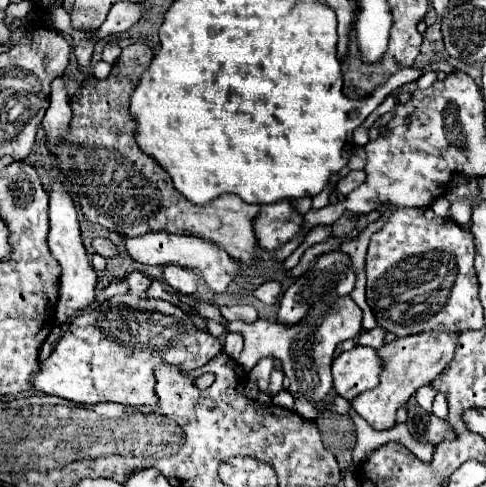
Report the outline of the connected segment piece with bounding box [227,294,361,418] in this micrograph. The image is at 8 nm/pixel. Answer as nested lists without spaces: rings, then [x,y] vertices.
[[[327,294],[317,300],[311,312],[297,326],[283,326],[279,322],[257,320],[253,324],[245,322],[227,322],[229,332],[237,332],[243,336],[245,346],[239,356],[239,364],[245,370],[251,370],[261,358],[273,356],[283,362],[283,370],[289,378],[289,392],[295,398],[295,412],[303,418],[319,418],[323,412],[319,404],[333,388],[331,378],[331,362],[335,346],[343,340],[355,338],[361,330],[361,308],[351,300],[351,296],[339,298],[335,294]]]

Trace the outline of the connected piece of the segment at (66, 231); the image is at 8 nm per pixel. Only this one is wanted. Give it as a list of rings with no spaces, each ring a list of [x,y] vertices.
[[[53,180],[49,190],[49,250],[53,258],[61,266],[61,288],[59,288],[59,302],[57,302],[57,312],[55,312],[55,322],[63,324],[67,318],[95,302],[95,288],[97,288],[97,274],[93,270],[93,264],[89,260],[89,254],[83,246],[81,240],[81,230],[79,230],[79,218],[77,218],[77,206],[73,196],[65,190],[61,180]]]

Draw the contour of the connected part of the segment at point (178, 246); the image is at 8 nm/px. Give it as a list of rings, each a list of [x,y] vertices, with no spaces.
[[[149,232],[145,236],[127,238],[125,240],[127,254],[143,264],[179,264],[187,270],[193,270],[199,278],[207,282],[207,286],[215,292],[225,292],[229,284],[241,276],[241,266],[227,254],[227,250],[219,248],[215,242],[195,238],[195,236],[179,236],[167,232]]]

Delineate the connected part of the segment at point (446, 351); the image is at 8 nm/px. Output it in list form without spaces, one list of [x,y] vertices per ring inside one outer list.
[[[435,328],[435,332],[419,332],[403,338],[395,338],[379,350],[383,360],[383,374],[377,388],[355,396],[353,410],[363,416],[373,428],[385,430],[395,424],[395,412],[401,408],[411,394],[415,394],[421,386],[433,382],[449,364],[455,354],[455,344],[459,342],[459,332],[443,332],[443,328]]]

